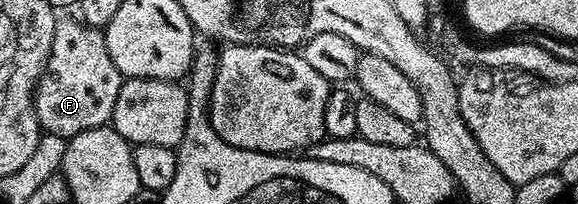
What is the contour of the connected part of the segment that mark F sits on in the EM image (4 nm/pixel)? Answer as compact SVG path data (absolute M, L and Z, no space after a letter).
M76 16L61 17L54 28L52 53L34 91L41 131L69 139L78 132L109 125L121 81L110 52L106 52L103 29L88 26Z

